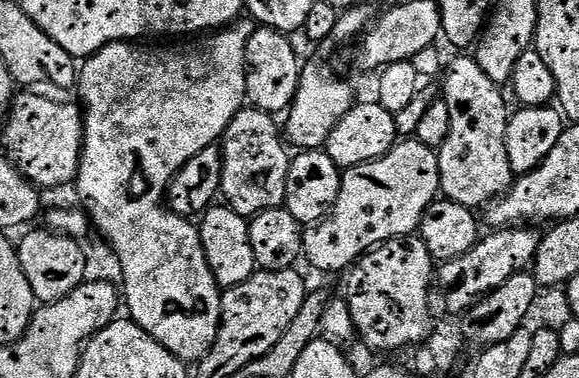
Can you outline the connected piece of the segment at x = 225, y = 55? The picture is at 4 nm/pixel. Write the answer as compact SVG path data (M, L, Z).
M241 18L224 30L214 30L198 39L194 48L141 48L145 46L137 42L108 44L79 68L85 145L75 189L85 199L83 208L92 225L109 239L121 263L123 304L129 307L133 323L186 362L201 361L213 348L221 325L222 289L207 262L198 225L167 206L167 193L177 171L199 150L214 147L235 114L246 107L245 59L249 35L254 30L252 19Z

